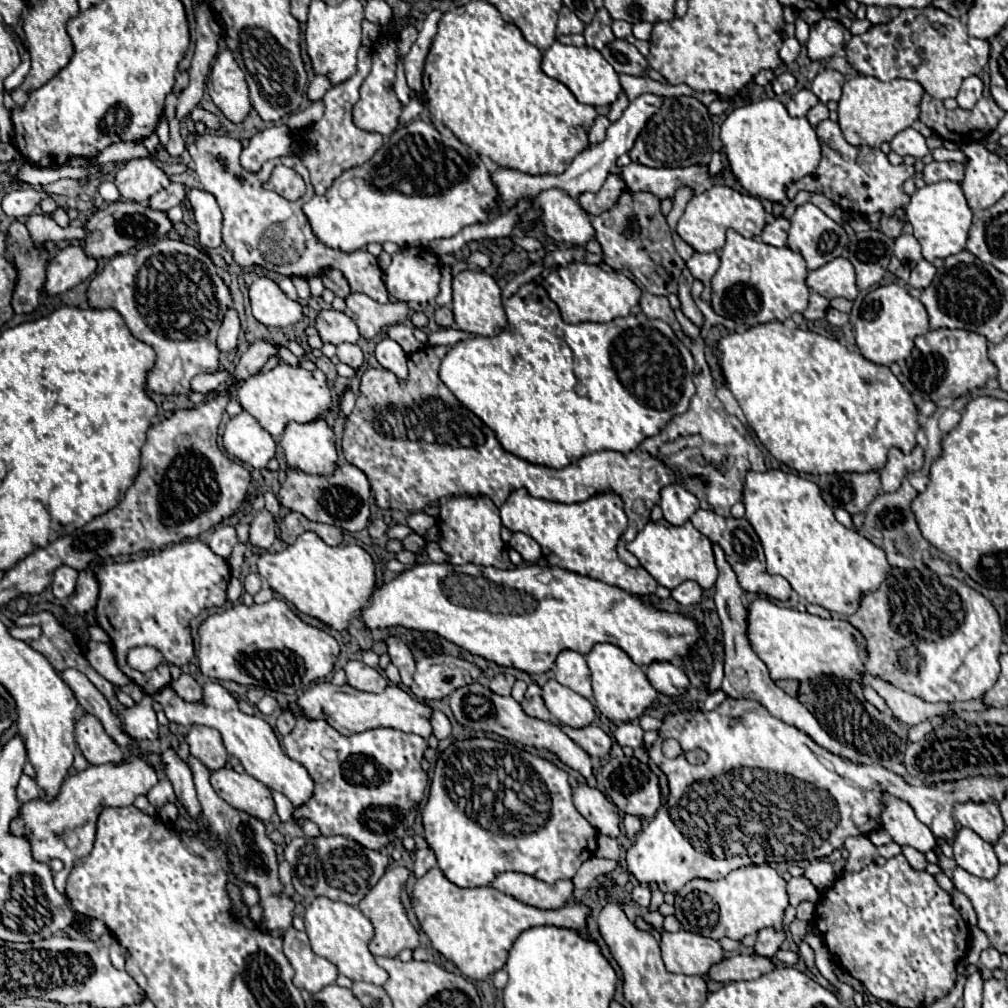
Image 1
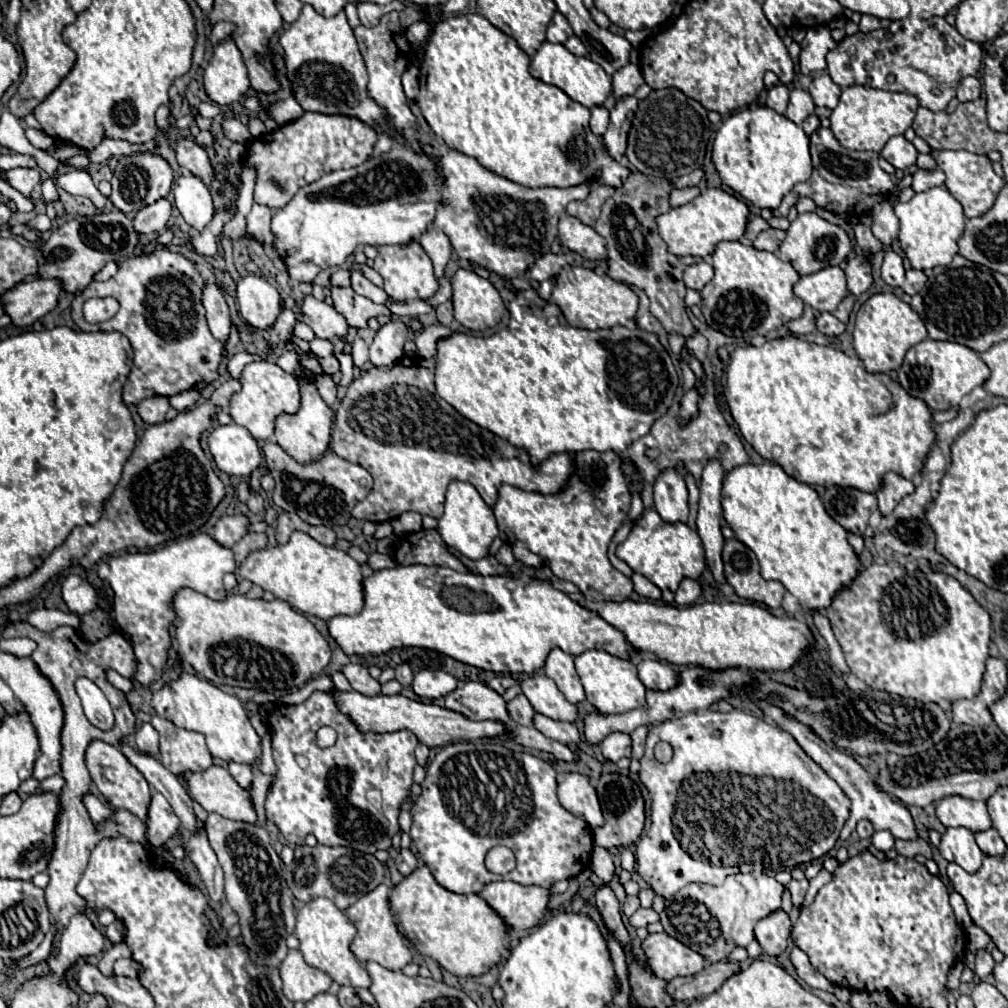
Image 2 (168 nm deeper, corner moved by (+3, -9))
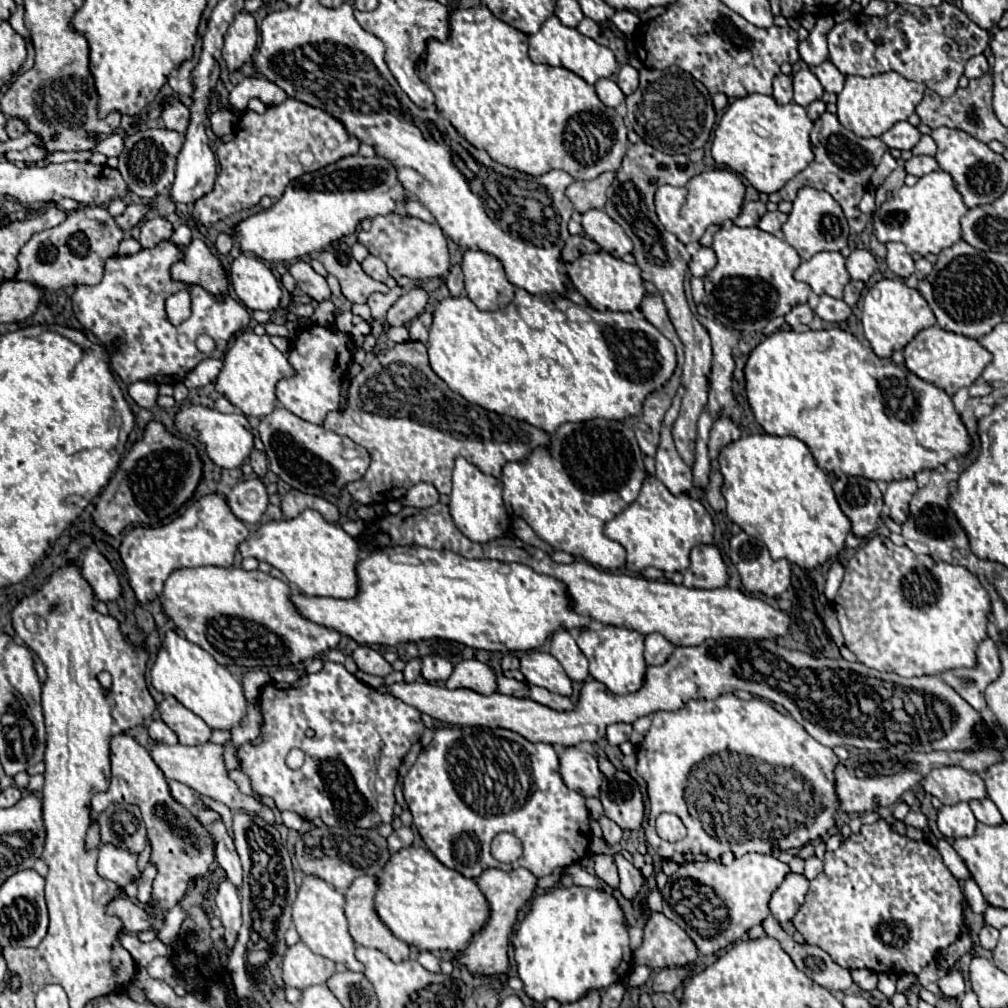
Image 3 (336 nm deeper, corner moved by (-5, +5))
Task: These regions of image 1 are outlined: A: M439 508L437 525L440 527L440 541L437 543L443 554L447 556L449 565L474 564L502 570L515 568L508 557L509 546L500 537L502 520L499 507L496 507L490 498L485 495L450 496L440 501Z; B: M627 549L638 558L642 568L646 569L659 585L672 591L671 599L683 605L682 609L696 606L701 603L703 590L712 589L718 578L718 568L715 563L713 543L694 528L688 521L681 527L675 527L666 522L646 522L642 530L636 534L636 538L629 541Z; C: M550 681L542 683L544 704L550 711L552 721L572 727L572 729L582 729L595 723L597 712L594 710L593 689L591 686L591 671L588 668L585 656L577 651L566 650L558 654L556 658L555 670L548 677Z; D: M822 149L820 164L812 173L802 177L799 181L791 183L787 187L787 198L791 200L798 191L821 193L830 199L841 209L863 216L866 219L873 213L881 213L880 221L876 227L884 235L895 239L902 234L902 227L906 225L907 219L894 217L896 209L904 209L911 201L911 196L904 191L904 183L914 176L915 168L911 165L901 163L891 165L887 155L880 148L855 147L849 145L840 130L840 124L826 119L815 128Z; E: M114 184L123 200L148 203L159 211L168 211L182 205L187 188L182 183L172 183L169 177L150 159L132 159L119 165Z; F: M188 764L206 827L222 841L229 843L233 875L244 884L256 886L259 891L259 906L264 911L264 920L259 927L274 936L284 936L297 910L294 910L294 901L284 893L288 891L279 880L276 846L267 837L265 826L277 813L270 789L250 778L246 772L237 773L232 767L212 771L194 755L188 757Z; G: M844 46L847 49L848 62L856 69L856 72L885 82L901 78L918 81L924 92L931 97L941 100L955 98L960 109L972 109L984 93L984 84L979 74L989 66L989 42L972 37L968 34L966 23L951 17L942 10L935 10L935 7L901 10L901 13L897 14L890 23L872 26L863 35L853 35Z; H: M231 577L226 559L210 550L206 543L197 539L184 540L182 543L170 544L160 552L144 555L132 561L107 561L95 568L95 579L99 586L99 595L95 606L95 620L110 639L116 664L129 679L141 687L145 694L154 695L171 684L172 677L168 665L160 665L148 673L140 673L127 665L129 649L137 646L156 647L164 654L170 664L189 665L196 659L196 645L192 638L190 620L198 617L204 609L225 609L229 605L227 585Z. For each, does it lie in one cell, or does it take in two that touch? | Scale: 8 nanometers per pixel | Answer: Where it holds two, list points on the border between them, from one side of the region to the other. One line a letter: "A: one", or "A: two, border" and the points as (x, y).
A: one
B: two, border (671, 590), (685, 580), (693, 580), (702, 590)
C: two, border (551, 676), (572, 689), (592, 702)
D: one
E: two, border (171, 182), (161, 188), (148, 202)
F: two, border (213, 771), (209, 780), (213, 788), (223, 798), (239, 810), (243, 810), (267, 823)
G: two, border (978, 76), (969, 76), (960, 85), (955, 98)
H: one

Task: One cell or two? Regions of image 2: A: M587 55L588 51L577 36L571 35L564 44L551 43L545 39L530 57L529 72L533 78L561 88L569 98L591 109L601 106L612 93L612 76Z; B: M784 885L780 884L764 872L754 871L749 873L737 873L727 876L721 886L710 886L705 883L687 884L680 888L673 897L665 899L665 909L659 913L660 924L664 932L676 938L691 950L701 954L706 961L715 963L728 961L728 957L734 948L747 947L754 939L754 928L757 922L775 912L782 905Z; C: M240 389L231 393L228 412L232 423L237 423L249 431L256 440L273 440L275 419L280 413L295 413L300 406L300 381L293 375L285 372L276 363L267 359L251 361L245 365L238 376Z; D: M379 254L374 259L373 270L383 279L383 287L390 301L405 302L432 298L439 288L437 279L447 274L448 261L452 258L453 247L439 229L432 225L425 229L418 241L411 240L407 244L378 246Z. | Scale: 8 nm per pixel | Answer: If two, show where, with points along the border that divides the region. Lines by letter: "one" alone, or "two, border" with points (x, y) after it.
A: two, border (564, 44), (572, 53), (586, 56)
B: one
C: one
D: two, border (418, 240), (418, 243), (430, 258), (433, 273), (437, 278)

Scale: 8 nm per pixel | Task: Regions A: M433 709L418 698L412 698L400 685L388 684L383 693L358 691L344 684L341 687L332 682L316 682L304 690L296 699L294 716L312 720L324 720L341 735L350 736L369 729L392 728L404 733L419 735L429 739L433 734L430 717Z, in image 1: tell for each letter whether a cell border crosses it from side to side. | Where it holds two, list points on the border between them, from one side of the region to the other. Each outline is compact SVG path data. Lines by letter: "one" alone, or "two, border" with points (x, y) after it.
A: one

